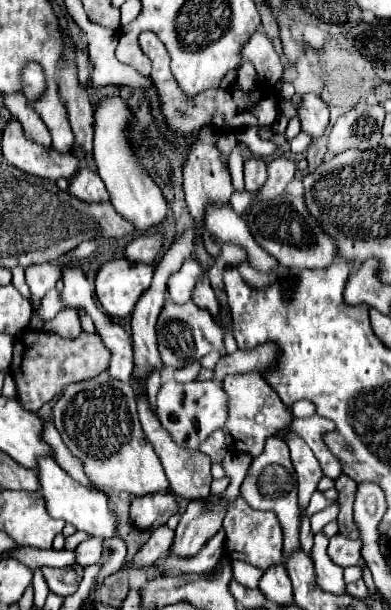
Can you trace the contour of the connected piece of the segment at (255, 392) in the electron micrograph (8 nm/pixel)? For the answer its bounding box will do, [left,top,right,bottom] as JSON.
[223,372,293,456]

